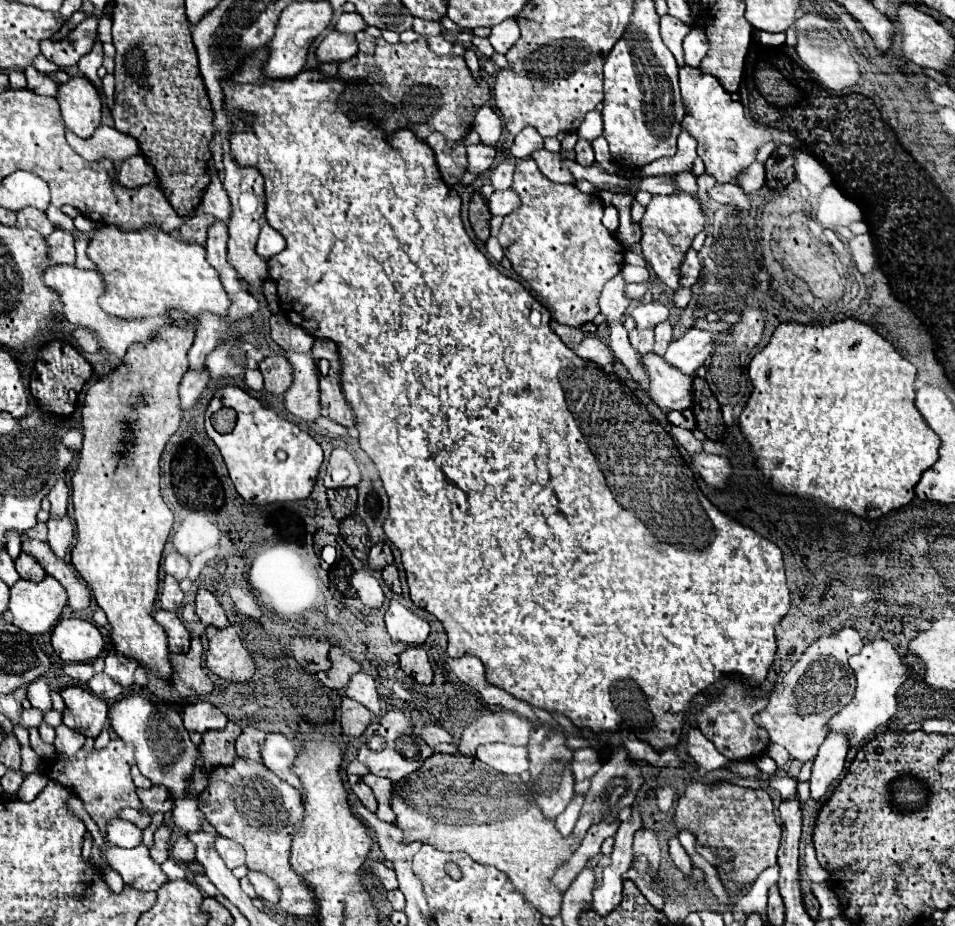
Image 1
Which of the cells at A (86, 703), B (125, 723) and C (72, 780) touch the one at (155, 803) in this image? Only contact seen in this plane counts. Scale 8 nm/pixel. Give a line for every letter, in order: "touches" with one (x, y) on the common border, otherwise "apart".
A: apart
B: touches (168, 791)
C: touches (140, 800)

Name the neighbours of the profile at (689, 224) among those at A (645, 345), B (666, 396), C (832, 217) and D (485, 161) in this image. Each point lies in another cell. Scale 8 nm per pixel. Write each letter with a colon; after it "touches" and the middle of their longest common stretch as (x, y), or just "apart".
A: apart
B: apart
C: apart
D: apart

